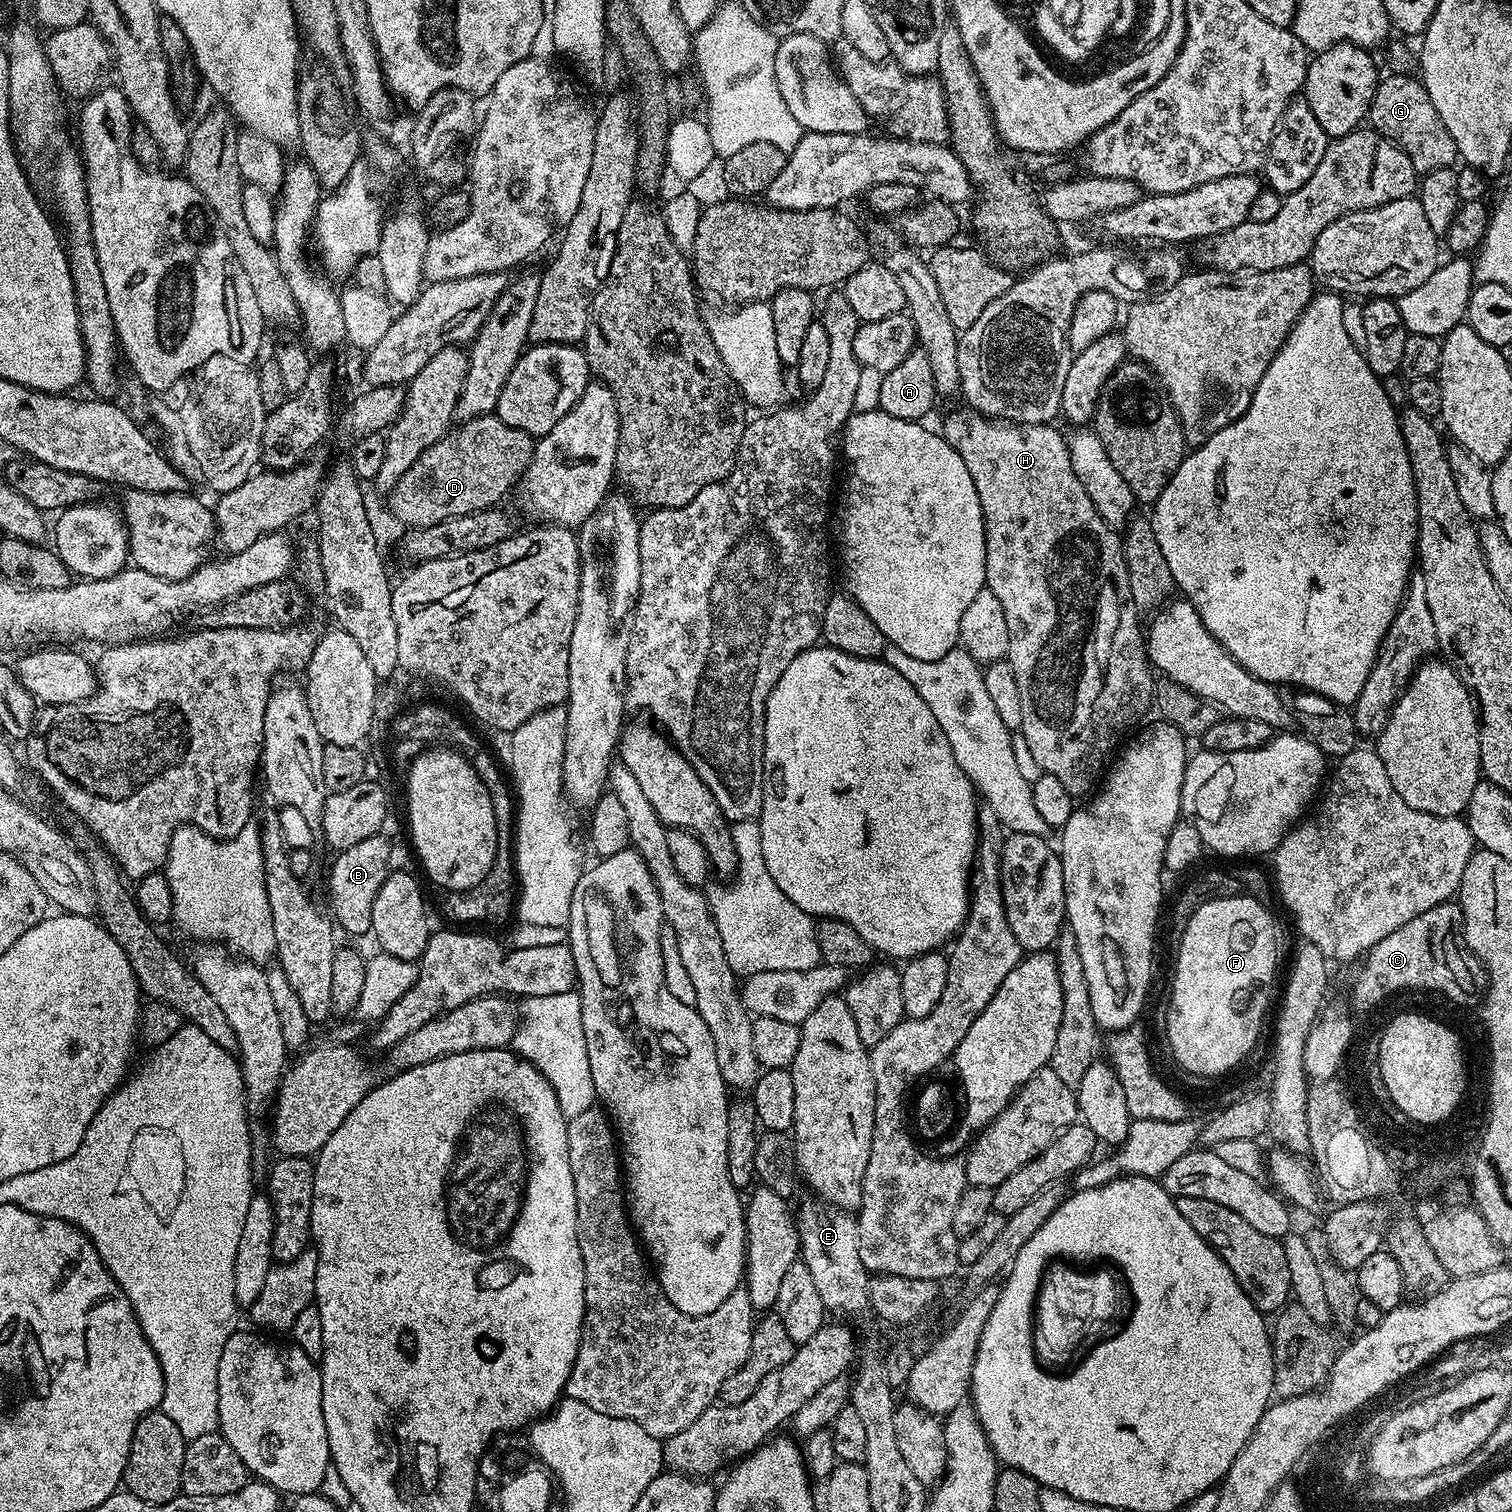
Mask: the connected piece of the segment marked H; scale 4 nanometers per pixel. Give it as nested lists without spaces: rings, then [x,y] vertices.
[[[961,406],[961,408],[960,408],[960,409],[958,409],[958,410],[957,410],[957,412],[952,412],[952,413],[950,413],[950,414],[949,414],[949,416],[948,416],[948,417],[946,417],[946,418],[945,418],[945,420],[944,420],[944,429],[942,429],[942,435],[943,435],[943,437],[944,437],[944,441],[945,441],[945,442],[947,442],[947,443],[948,443],[948,444],[949,444],[949,446],[950,446],[950,447],[951,447],[951,448],[953,448],[953,449],[954,449],[954,450],[958,450],[958,454],[959,454],[959,455],[960,455],[960,457],[961,457],[961,458],[962,458],[962,462],[966,462],[966,470],[970,470],[970,478],[974,478],[974,486],[975,486],[975,487],[976,487],[976,489],[977,489],[977,490],[978,490],[978,502],[982,502],[982,514],[983,514],[983,515],[984,515],[984,529],[985,529],[985,530],[986,530],[986,578],[985,578],[985,579],[984,579],[984,582],[985,582],[985,585],[986,585],[986,587],[988,587],[988,589],[989,589],[989,590],[991,590],[991,591],[992,591],[992,593],[993,593],[993,594],[994,594],[994,598],[998,598],[998,603],[999,603],[999,604],[1001,604],[1001,605],[1002,605],[1002,614],[1006,614],[1006,626],[1007,626],[1007,627],[1008,627],[1008,629],[1009,629],[1009,630],[1010,630],[1010,642],[1009,642],[1009,643],[1008,643],[1008,655],[1007,655],[1007,657],[1006,657],[1006,658],[1007,658],[1007,659],[1008,659],[1008,661],[1009,661],[1009,662],[1010,662],[1010,666],[1014,666],[1014,678],[1015,678],[1015,680],[1016,680],[1016,681],[1017,681],[1017,682],[1018,682],[1018,694],[1019,694],[1019,696],[1021,696],[1021,698],[1022,698],[1022,726],[1021,726],[1021,727],[1020,727],[1020,728],[1019,728],[1019,729],[1018,729],[1018,732],[1019,732],[1019,735],[1022,735],[1022,736],[1024,736],[1024,737],[1025,737],[1025,738],[1026,738],[1026,746],[1030,746],[1030,754],[1034,754],[1034,758],[1035,758],[1035,759],[1036,759],[1036,760],[1037,760],[1037,762],[1038,762],[1038,766],[1039,766],[1039,767],[1040,767],[1040,770],[1041,770],[1041,773],[1044,773],[1044,774],[1047,774],[1047,775],[1050,775],[1050,776],[1053,776],[1053,777],[1054,777],[1054,778],[1058,778],[1058,782],[1062,782],[1062,786],[1066,786],[1066,790],[1067,790],[1067,791],[1068,791],[1068,792],[1069,792],[1069,794],[1071,794],[1071,796],[1072,796],[1072,797],[1074,797],[1074,798],[1080,798],[1080,796],[1084,796],[1084,795],[1085,795],[1085,796],[1084,796],[1084,797],[1087,797],[1087,796],[1088,796],[1088,795],[1089,795],[1089,793],[1091,793],[1091,792],[1092,792],[1092,791],[1093,791],[1093,788],[1092,788],[1092,783],[1094,783],[1094,782],[1095,782],[1095,780],[1096,780],[1096,775],[1098,775],[1098,774],[1099,774],[1099,772],[1100,772],[1100,767],[1102,767],[1102,766],[1103,766],[1103,764],[1104,764],[1104,759],[1106,759],[1106,758],[1107,758],[1107,756],[1108,756],[1108,751],[1110,751],[1110,750],[1111,750],[1111,748],[1112,748],[1112,747],[1114,747],[1114,746],[1115,746],[1115,744],[1116,744],[1116,743],[1118,743],[1118,742],[1119,742],[1119,740],[1120,740],[1120,735],[1122,735],[1122,734],[1123,734],[1123,732],[1124,732],[1124,731],[1126,731],[1126,730],[1127,730],[1127,728],[1128,728],[1128,727],[1130,727],[1130,726],[1131,726],[1131,724],[1132,724],[1132,723],[1134,723],[1134,722],[1135,722],[1135,720],[1136,720],[1136,719],[1138,719],[1138,718],[1139,718],[1139,716],[1140,716],[1140,715],[1142,715],[1142,714],[1143,714],[1143,712],[1144,712],[1144,711],[1146,711],[1146,710],[1147,710],[1147,708],[1149,708],[1149,709],[1151,709],[1151,708],[1152,708],[1152,707],[1153,707],[1153,704],[1154,704],[1154,679],[1153,679],[1153,680],[1152,680],[1152,676],[1153,676],[1153,677],[1154,677],[1154,672],[1153,672],[1153,669],[1152,669],[1152,668],[1151,668],[1151,667],[1150,667],[1150,665],[1149,665],[1149,663],[1148,663],[1148,653],[1147,653],[1147,651],[1146,651],[1146,636],[1145,636],[1145,633],[1144,633],[1144,632],[1143,632],[1143,631],[1142,631],[1142,624],[1141,624],[1141,628],[1140,628],[1140,620],[1141,620],[1141,617],[1140,617],[1140,616],[1139,616],[1139,615],[1138,615],[1138,613],[1137,613],[1137,611],[1136,611],[1136,604],[1135,604],[1135,603],[1134,603],[1134,602],[1133,602],[1133,601],[1132,601],[1132,597],[1131,597],[1131,596],[1129,596],[1129,594],[1128,594],[1128,589],[1127,589],[1127,586],[1128,586],[1128,567],[1127,567],[1127,566],[1126,566],[1126,562],[1125,562],[1125,561],[1124,561],[1124,541],[1123,541],[1123,539],[1122,539],[1122,536],[1121,536],[1121,533],[1120,533],[1120,532],[1119,532],[1119,531],[1117,531],[1117,529],[1115,529],[1115,528],[1111,528],[1111,527],[1110,527],[1110,525],[1108,525],[1108,523],[1107,523],[1107,522],[1105,522],[1105,520],[1103,520],[1103,519],[1102,519],[1102,517],[1101,517],[1101,516],[1100,516],[1100,515],[1099,515],[1099,514],[1098,514],[1098,510],[1094,510],[1094,502],[1090,502],[1090,494],[1086,494],[1086,490],[1085,490],[1085,489],[1084,489],[1084,487],[1083,487],[1083,486],[1082,486],[1082,482],[1078,482],[1078,474],[1074,474],[1074,466],[1072,466],[1072,465],[1071,465],[1071,464],[1070,464],[1070,450],[1069,450],[1069,449],[1068,449],[1068,441],[1067,441],[1067,439],[1066,439],[1066,436],[1065,436],[1065,433],[1063,433],[1063,434],[1062,434],[1062,433],[1060,433],[1060,432],[1059,432],[1059,430],[1058,430],[1058,429],[1056,429],[1056,426],[1053,426],[1053,425],[1052,425],[1052,424],[1030,424],[1030,425],[1027,425],[1027,426],[1009,426],[1009,425],[1008,425],[1008,424],[1007,424],[1007,423],[1004,423],[1004,422],[990,422],[990,420],[989,420],[989,417],[986,417],[986,416],[983,416],[983,414],[982,414],[982,413],[980,413],[980,412],[978,412],[978,411],[975,411],[975,410],[973,410],[973,409],[971,409],[971,408],[969,408],[969,407],[967,407],[967,406]]]

